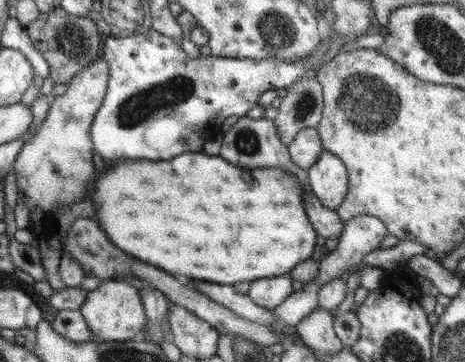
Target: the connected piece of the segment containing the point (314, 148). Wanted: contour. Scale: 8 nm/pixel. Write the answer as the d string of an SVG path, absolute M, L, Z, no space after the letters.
M305 128L296 134L288 149L291 160L303 170L310 169L324 150L316 128Z

